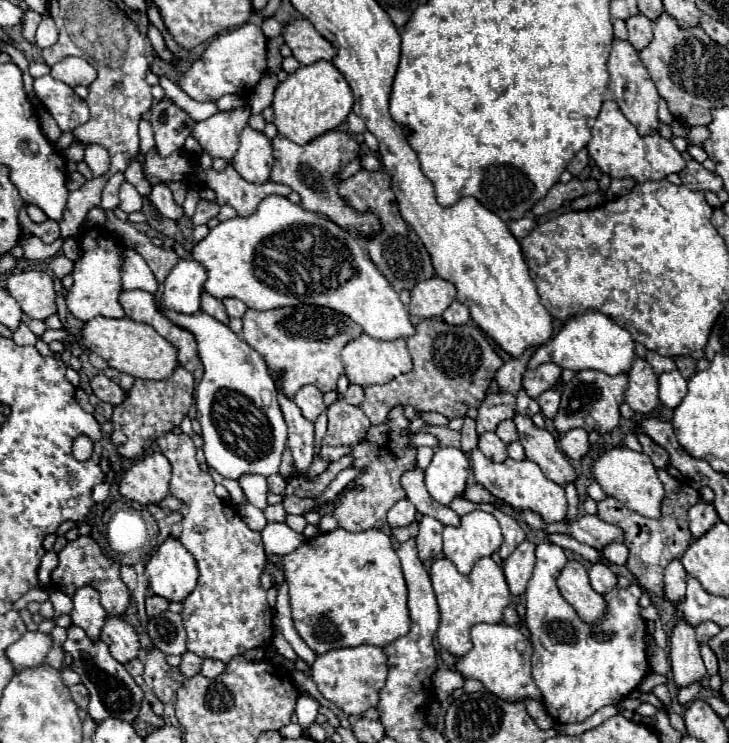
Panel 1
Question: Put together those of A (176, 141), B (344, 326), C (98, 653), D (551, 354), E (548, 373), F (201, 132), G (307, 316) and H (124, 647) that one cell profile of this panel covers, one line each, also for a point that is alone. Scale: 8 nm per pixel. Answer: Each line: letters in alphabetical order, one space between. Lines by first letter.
A
B G
C
D
E
F
H

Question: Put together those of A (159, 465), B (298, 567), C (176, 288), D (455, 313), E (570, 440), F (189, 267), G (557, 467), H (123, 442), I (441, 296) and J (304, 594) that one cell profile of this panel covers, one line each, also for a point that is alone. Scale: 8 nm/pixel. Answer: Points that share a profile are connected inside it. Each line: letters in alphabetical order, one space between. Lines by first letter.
A
B J
C F
D
E
G
H
I

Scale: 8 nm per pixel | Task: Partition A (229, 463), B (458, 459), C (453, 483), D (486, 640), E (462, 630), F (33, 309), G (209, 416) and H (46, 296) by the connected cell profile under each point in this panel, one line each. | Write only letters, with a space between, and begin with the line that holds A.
A G
B C
D
E
F H

